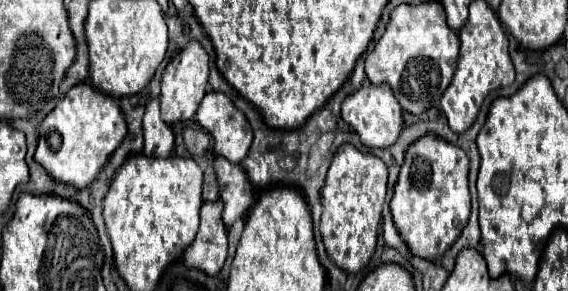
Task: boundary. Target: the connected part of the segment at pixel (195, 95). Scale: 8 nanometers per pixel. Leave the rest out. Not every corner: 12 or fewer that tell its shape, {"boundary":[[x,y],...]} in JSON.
{"boundary":[[191,41],[163,71],[161,115],[193,119],[209,57]]}

